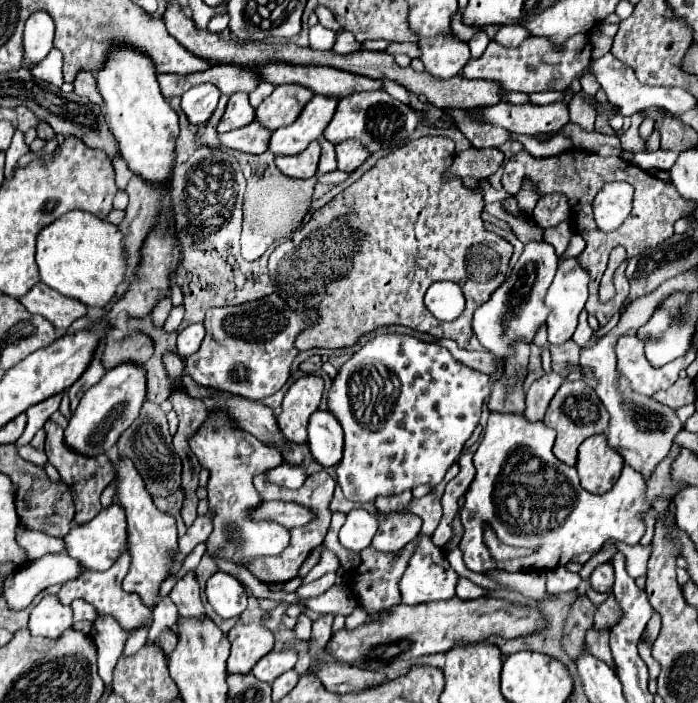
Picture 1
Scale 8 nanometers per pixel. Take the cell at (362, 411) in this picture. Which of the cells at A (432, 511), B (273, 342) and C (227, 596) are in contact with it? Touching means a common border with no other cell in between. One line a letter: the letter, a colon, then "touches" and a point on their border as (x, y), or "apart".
A: touches (445, 474)
B: apart
C: apart

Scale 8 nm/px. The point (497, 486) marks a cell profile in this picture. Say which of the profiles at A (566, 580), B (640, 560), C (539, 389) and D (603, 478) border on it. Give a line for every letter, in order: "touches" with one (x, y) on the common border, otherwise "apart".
A: touches (554, 568)
B: touches (628, 544)
C: touches (529, 417)
D: touches (592, 492)

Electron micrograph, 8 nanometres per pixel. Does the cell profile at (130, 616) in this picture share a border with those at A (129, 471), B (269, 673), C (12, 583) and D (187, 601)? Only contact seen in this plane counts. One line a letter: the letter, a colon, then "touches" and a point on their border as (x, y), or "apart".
A: touches (131, 591)
B: apart
C: touches (73, 578)
D: apart

